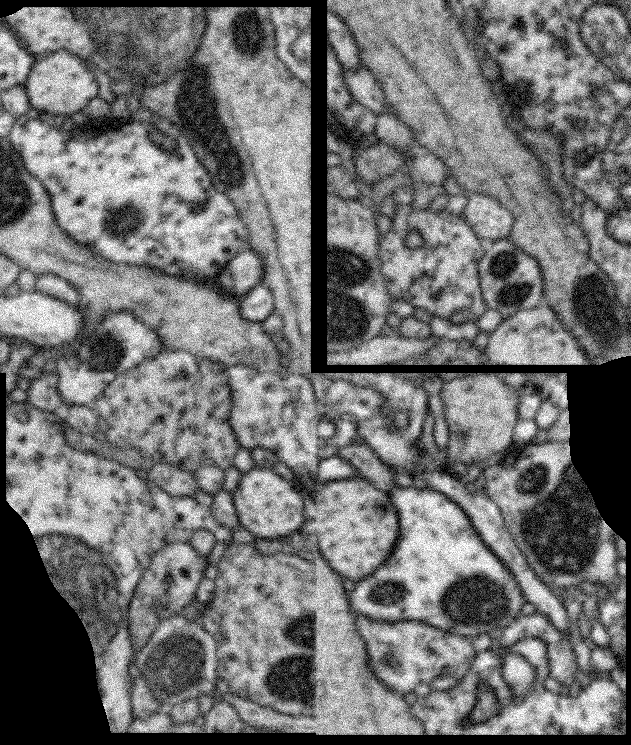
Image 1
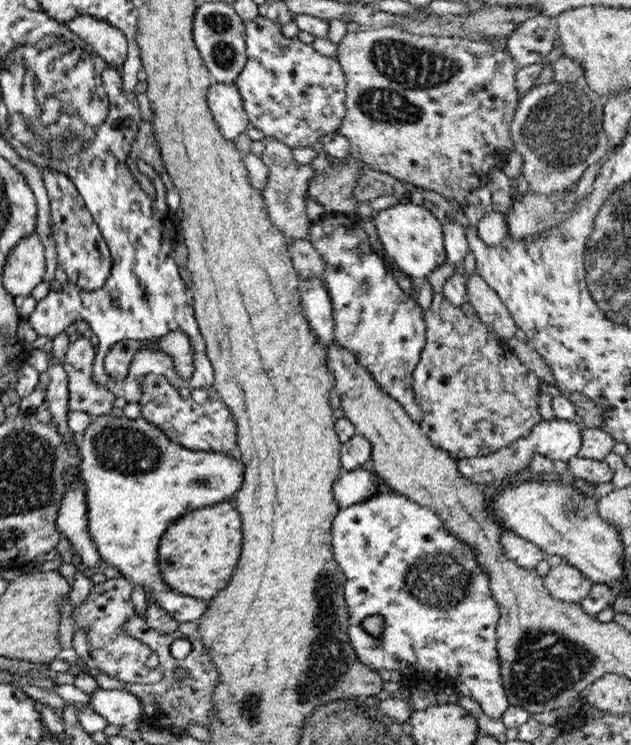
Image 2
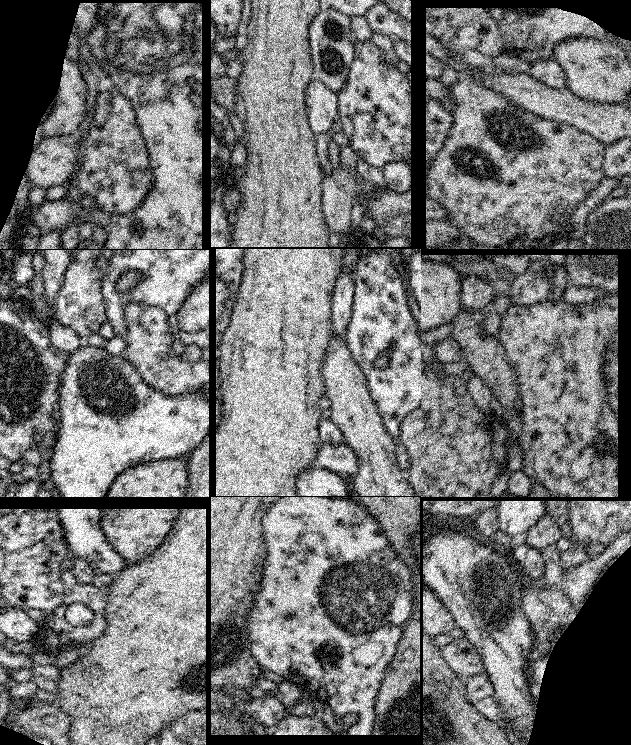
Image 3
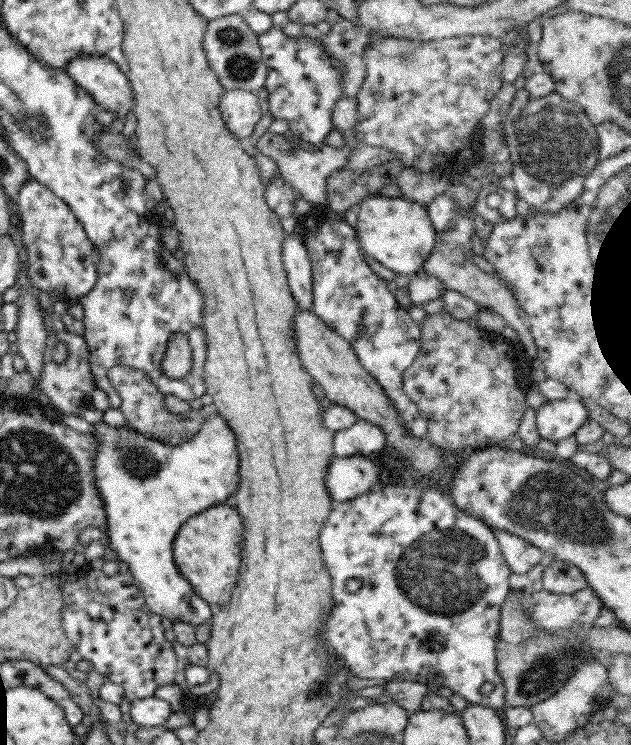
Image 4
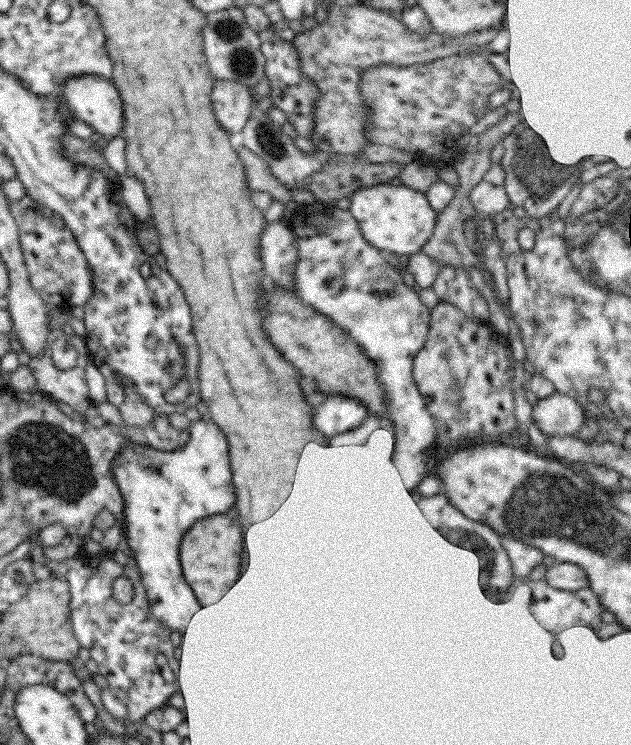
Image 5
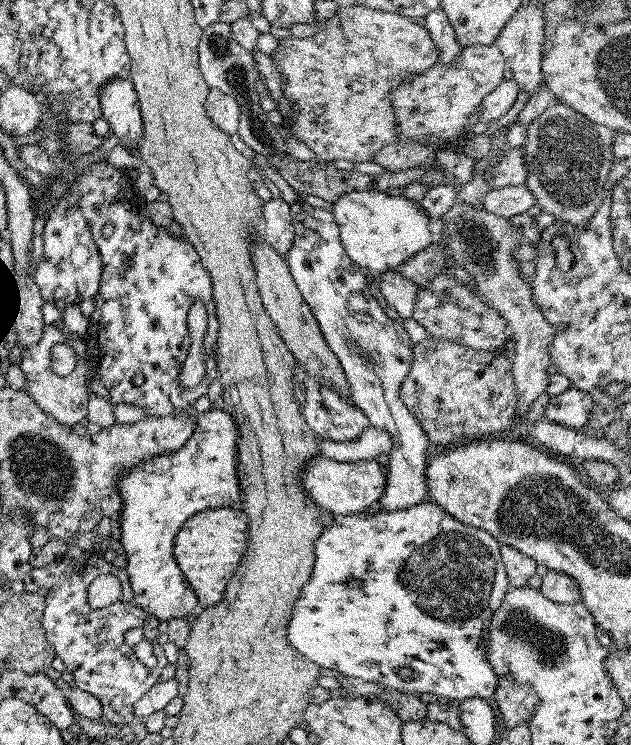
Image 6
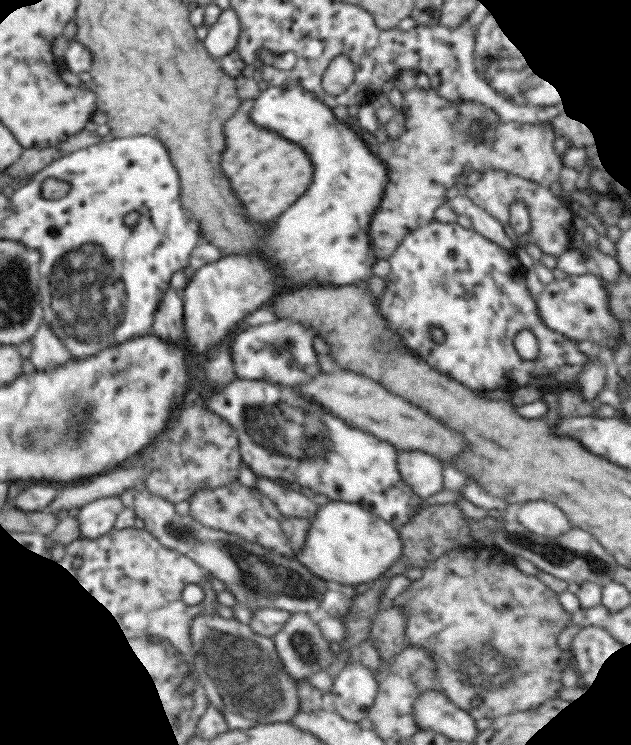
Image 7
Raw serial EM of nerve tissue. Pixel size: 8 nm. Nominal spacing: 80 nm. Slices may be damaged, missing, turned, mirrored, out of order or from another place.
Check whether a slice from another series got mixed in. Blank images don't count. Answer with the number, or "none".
none

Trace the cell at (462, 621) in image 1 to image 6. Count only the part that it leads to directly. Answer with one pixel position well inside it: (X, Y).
(158, 497)

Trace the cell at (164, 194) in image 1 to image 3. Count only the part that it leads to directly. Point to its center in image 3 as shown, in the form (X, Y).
(331, 614)

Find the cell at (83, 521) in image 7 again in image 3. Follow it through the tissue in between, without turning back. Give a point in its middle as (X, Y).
(519, 513)

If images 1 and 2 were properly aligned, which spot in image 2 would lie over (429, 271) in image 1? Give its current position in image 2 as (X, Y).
(294, 80)

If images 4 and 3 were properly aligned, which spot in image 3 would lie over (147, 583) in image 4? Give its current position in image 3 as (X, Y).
(71, 523)

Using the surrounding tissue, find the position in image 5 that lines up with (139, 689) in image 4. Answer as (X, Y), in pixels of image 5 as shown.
(146, 694)

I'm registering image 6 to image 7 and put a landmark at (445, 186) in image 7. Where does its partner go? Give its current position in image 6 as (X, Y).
(102, 437)

